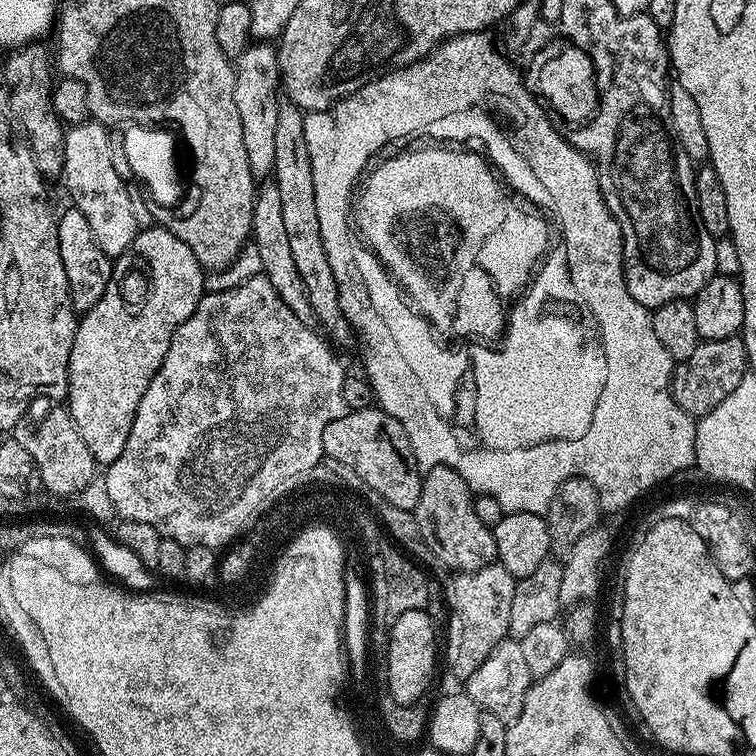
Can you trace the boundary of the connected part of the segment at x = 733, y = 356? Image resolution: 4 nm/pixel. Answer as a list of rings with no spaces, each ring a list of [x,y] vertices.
[[[739,335],[701,340],[690,358],[675,365],[670,377],[672,401],[693,418],[705,416],[722,402],[722,398],[726,398],[726,394],[730,394],[730,390],[734,390],[734,386],[738,386],[738,382],[742,382],[748,371],[748,351]]]

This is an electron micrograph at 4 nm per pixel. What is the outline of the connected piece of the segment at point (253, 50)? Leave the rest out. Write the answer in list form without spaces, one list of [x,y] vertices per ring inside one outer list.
[[[253,42],[234,62],[234,106],[238,106],[238,118],[242,118],[242,142],[246,142],[246,158],[256,178],[272,176],[274,166],[274,126],[278,126],[278,110],[281,101],[276,92],[281,87],[278,52],[271,43]]]

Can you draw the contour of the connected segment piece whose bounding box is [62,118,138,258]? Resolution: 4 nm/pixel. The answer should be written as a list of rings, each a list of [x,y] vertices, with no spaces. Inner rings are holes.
[[[89,118],[83,124],[73,124],[64,134],[64,171],[62,181],[68,187],[71,203],[82,210],[90,230],[94,230],[94,242],[110,258],[121,256],[134,242],[138,227],[130,206],[128,184],[114,171],[110,159],[110,132],[105,125]]]

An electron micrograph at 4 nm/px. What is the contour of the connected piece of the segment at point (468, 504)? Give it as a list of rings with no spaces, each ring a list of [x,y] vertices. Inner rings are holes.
[[[434,466],[422,476],[422,494],[418,498],[415,518],[426,538],[426,546],[434,550],[436,564],[452,568],[453,573],[473,572],[496,560],[496,543],[492,529],[474,514],[474,493],[462,474],[450,466]]]

